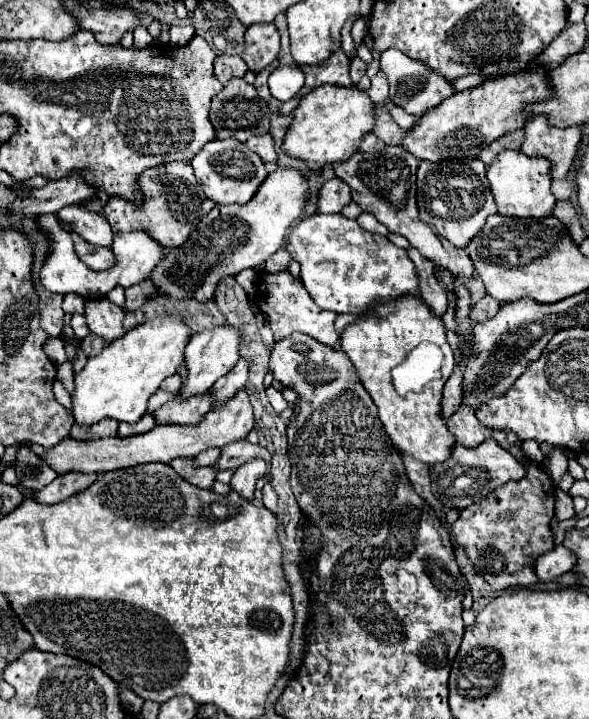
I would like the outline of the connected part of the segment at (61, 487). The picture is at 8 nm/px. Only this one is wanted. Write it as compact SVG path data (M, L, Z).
M70 472L70 474L58 476L52 484L48 484L46 488L32 492L32 494L34 494L34 500L40 504L56 504L56 502L62 502L62 500L74 496L76 492L86 490L96 478L98 478L96 474Z

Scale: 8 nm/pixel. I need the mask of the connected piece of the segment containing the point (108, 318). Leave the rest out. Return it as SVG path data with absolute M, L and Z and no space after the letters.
M108 298L102 300L88 300L86 302L86 322L92 334L100 336L106 346L110 346L114 340L124 336L124 310L116 304L112 304Z

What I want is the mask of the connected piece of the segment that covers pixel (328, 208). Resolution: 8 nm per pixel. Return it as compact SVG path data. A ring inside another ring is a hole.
M334 176L320 190L318 212L322 212L322 214L338 214L350 202L352 202L350 186L344 180L338 180L338 176Z

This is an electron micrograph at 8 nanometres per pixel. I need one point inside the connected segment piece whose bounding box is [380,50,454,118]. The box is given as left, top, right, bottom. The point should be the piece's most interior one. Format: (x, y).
(414, 87)

